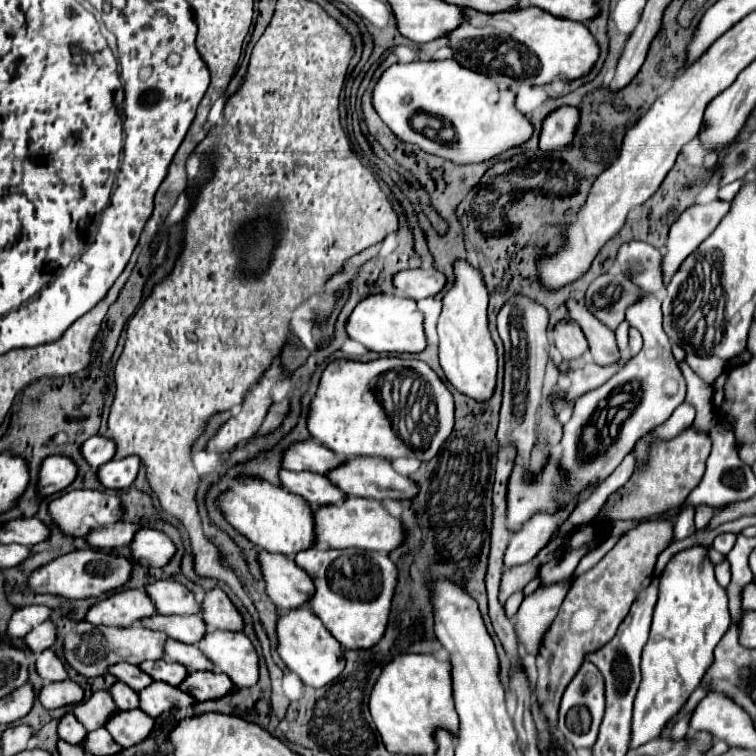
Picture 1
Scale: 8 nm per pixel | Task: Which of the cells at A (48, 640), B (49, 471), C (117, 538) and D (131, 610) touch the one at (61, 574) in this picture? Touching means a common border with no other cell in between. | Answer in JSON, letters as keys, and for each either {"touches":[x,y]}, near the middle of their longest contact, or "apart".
{"A":"apart","B":"apart","C":{"touches":[101,549]},"D":{"touches":[110,592]}}

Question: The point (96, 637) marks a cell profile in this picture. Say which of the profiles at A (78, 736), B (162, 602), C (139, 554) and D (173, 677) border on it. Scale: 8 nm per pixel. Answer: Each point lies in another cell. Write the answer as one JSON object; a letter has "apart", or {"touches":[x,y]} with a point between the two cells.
{"A":"apart","B":"apart","C":"apart","D":{"touches":[151,660]}}

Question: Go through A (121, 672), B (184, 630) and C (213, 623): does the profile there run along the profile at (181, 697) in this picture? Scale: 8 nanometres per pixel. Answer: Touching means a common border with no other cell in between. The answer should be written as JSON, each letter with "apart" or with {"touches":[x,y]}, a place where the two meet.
{"A":{"touches":[146,687]},"B":"apart","C":"apart"}

